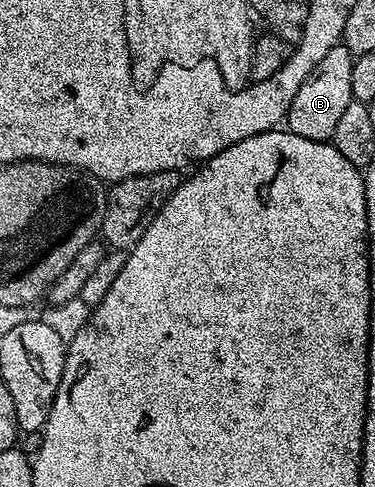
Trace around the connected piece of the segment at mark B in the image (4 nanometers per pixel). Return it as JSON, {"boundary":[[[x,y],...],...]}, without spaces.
{"boundary":[[[338,44],[315,64],[315,72],[303,80],[299,92],[295,92],[295,100],[291,100],[291,108],[287,115],[287,129],[292,134],[303,136],[307,140],[316,142],[329,142],[339,125],[339,119],[347,104],[354,102],[351,92],[351,68],[355,55],[345,47]]]}

